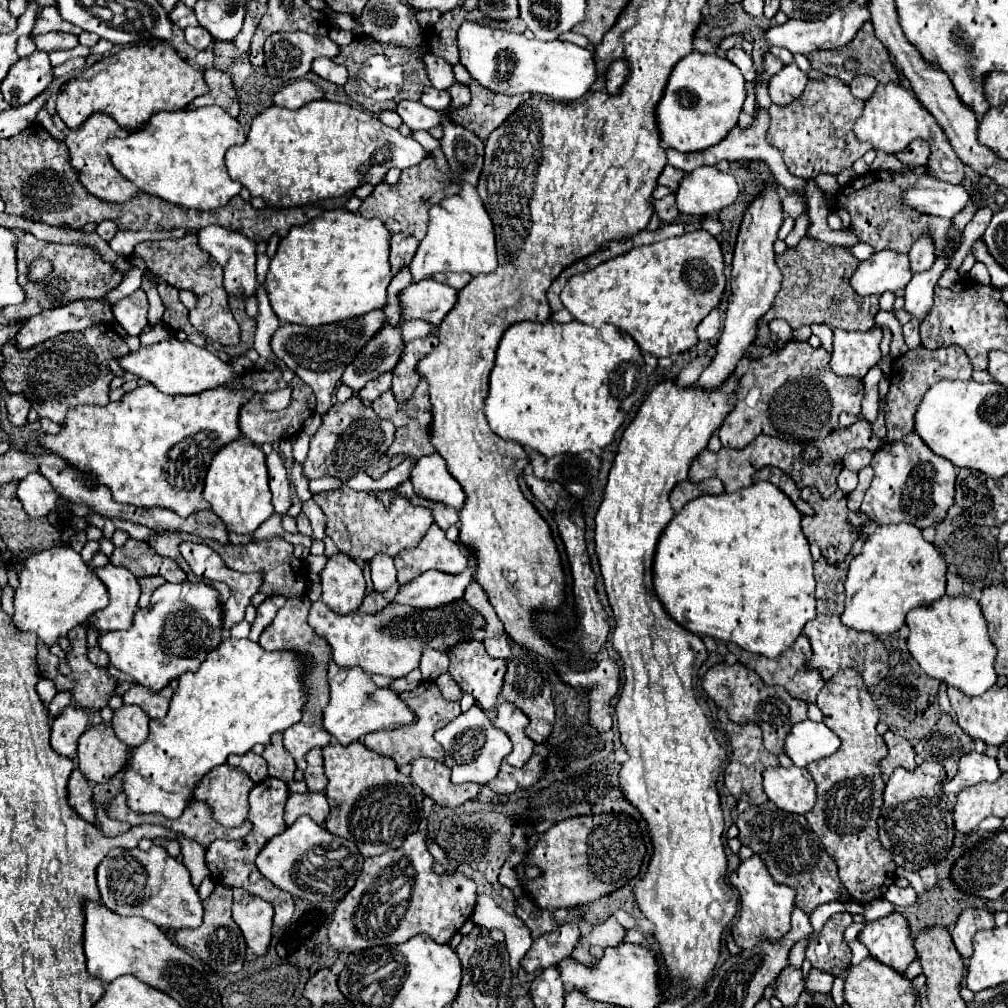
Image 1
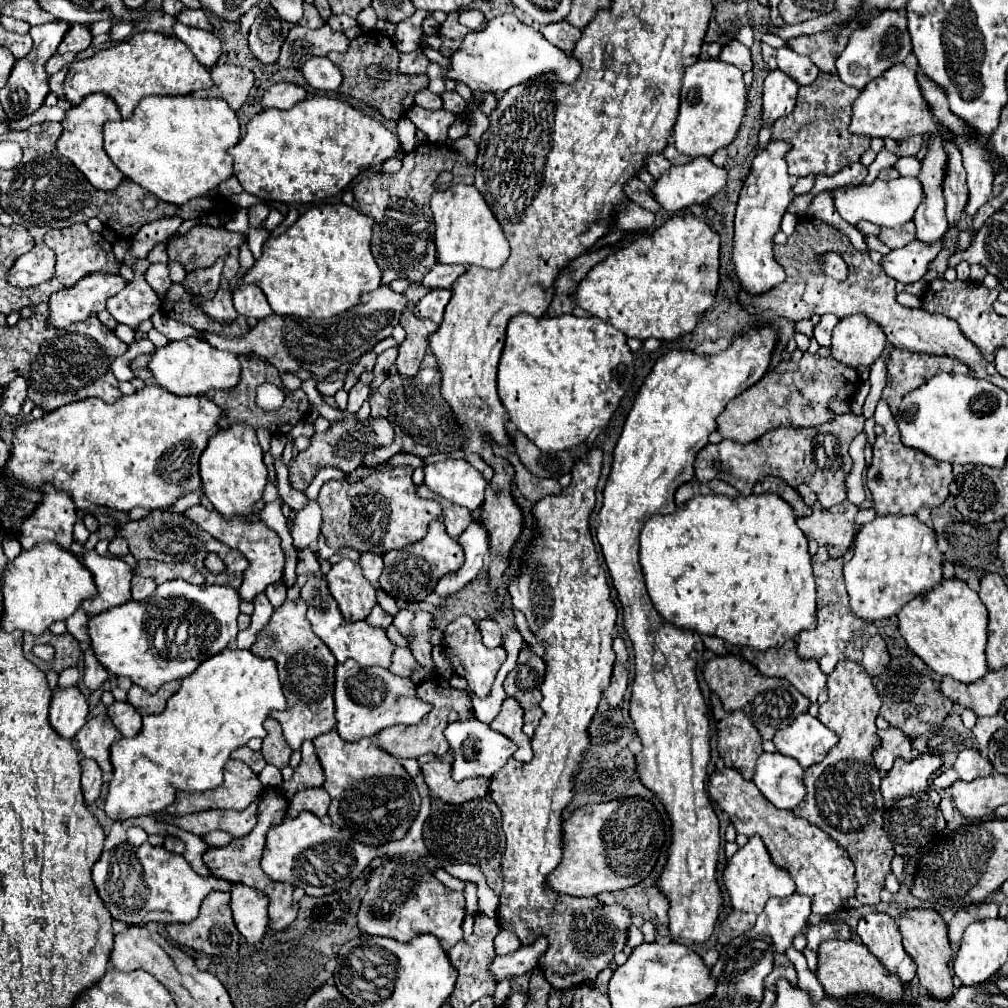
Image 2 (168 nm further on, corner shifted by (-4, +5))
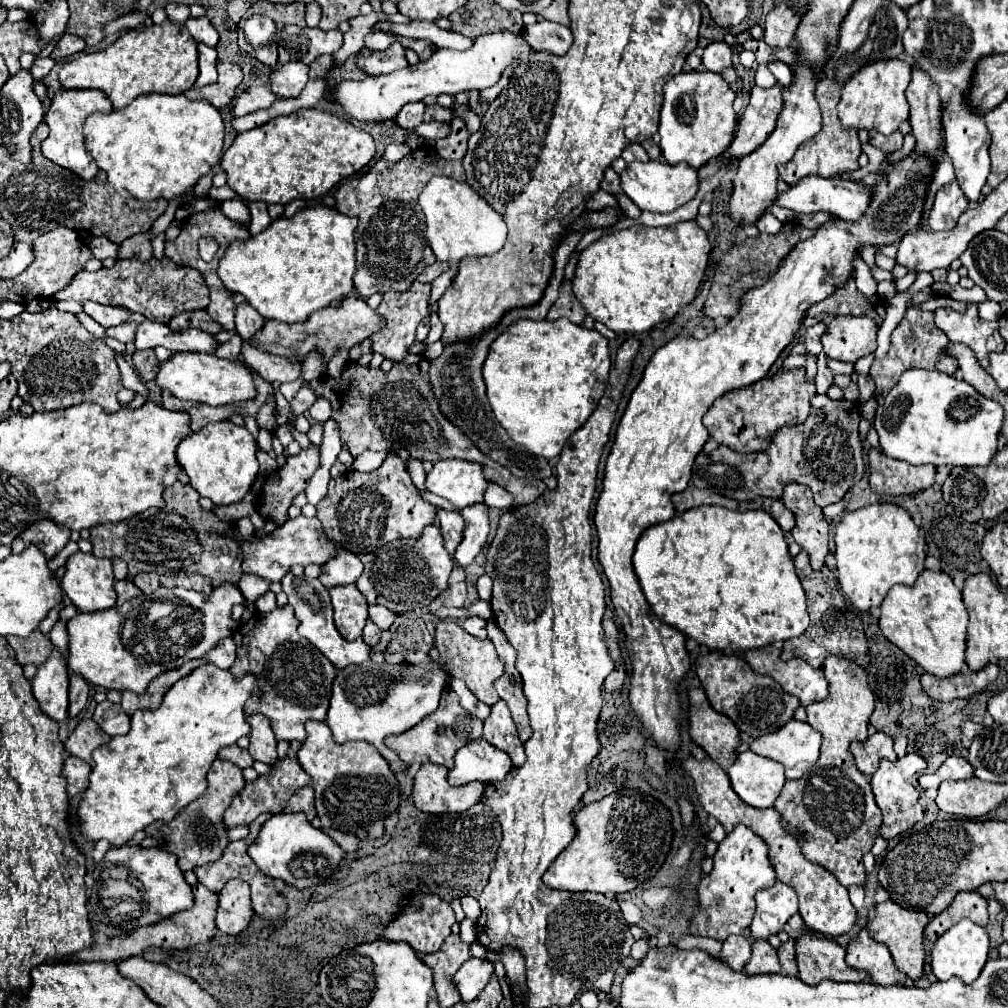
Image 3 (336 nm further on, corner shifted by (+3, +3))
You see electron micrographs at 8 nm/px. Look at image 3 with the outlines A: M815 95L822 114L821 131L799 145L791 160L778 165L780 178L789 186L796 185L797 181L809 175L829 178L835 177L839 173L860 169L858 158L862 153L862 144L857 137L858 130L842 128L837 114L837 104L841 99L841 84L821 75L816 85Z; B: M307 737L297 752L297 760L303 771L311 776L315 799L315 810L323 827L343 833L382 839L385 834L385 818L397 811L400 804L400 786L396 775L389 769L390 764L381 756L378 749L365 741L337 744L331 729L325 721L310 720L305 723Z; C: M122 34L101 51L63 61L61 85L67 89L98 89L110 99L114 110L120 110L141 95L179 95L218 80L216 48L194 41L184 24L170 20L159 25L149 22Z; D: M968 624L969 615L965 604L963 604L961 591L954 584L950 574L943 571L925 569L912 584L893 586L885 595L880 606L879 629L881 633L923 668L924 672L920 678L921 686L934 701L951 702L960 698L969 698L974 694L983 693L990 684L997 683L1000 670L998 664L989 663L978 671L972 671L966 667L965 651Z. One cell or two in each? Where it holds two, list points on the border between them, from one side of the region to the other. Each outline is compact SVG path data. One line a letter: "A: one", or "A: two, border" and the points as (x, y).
A: one
B: one
C: two, border (198, 43), (198, 74), (192, 85), (193, 87)
D: two, border (965, 668), (946, 677), (939, 677), (928, 671), (924, 672)

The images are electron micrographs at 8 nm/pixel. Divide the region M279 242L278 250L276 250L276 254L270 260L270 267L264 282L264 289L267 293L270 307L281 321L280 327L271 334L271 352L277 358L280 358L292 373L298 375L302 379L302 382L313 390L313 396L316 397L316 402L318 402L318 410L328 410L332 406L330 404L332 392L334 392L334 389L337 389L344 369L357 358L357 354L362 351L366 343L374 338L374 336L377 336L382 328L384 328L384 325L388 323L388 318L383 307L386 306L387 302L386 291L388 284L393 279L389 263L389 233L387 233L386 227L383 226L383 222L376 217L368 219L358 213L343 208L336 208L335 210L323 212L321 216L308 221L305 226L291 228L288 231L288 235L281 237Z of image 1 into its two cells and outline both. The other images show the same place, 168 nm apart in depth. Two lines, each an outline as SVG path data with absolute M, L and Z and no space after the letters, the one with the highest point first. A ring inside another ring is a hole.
M336 208L335 210L332 209L323 212L321 216L308 221L305 226L295 226L291 228L288 231L288 235L281 237L279 242L278 250L276 250L276 254L274 254L274 257L270 260L270 267L266 274L264 289L267 293L270 307L281 323L301 324L302 326L321 326L362 316L374 309L380 309L386 306L386 291L393 276L389 263L389 233L387 233L386 227L383 226L383 222L378 218L373 217L368 219L358 213L343 208Z
M384 308L374 309L362 316L352 317L347 320L340 320L332 324L321 326L302 326L301 324L281 323L280 327L271 334L271 352L282 360L283 364L295 375L298 375L304 384L313 390L313 396L318 402L318 410L328 410L332 392L337 389L344 369L357 358L366 343L381 332L384 325L388 323Z

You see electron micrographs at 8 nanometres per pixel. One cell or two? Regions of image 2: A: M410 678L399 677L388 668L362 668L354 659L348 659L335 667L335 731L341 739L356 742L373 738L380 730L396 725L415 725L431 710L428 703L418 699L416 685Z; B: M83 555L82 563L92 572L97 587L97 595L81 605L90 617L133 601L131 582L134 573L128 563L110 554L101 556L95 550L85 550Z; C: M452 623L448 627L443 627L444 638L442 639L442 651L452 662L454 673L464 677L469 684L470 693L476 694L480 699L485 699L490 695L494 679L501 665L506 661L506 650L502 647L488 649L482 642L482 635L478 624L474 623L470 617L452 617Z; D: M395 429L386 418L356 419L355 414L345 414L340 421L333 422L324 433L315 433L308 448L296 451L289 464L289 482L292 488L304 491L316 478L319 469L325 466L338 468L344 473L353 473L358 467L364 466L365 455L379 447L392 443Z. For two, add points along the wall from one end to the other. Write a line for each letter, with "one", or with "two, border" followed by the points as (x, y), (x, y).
A: one
B: one
C: one
D: one

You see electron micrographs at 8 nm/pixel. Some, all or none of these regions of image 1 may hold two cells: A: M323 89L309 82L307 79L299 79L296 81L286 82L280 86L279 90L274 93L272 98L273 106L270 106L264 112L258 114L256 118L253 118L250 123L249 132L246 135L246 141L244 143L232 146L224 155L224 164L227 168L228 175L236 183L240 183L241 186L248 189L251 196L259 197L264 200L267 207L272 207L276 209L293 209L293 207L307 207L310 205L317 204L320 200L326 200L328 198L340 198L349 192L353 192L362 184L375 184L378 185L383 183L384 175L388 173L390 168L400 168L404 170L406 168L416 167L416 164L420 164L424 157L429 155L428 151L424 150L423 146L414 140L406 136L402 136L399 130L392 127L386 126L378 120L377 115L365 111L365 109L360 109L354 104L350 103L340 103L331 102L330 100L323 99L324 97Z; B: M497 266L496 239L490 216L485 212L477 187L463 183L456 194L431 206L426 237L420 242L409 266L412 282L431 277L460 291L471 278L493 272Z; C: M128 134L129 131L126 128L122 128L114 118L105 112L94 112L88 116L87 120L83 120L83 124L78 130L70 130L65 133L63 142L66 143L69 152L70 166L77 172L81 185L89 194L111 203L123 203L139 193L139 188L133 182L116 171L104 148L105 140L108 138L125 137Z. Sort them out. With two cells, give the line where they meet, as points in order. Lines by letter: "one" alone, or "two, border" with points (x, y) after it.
A: two, border (322, 99), (309, 101), (298, 109), (273, 105)
B: two, border (430, 276), (444, 271), (467, 272), (473, 276)
C: one

